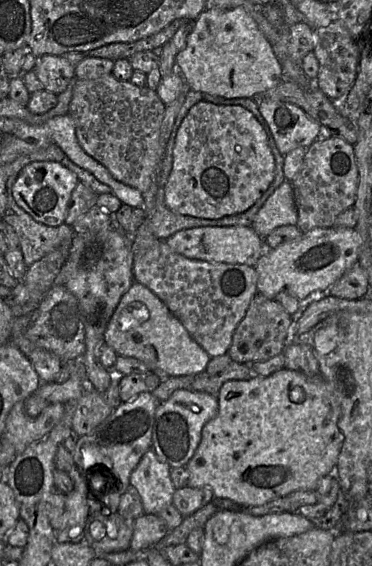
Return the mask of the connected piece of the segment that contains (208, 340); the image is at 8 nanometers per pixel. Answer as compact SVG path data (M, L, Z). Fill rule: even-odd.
M159 239L143 255L133 259L133 276L135 282L149 288L168 307L211 357L228 352L233 333L257 294L257 273L253 267L192 260L172 251L165 240Z

